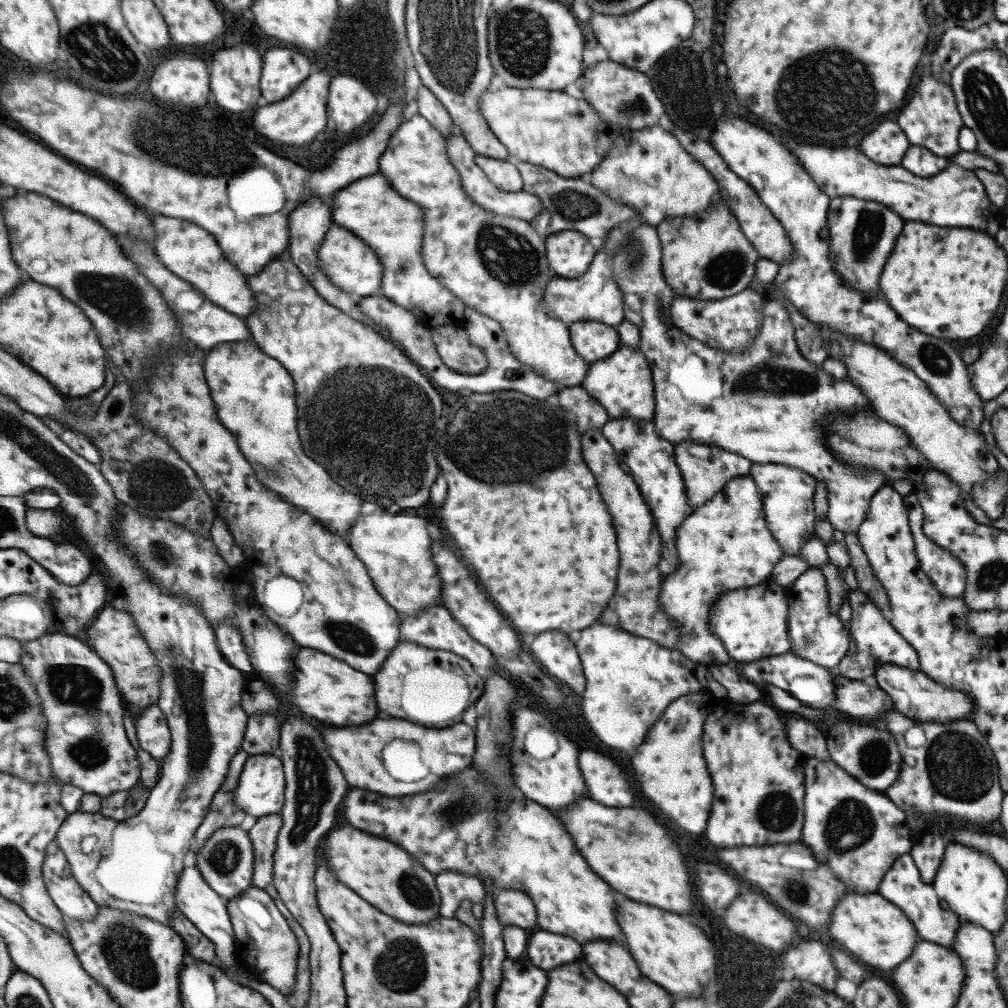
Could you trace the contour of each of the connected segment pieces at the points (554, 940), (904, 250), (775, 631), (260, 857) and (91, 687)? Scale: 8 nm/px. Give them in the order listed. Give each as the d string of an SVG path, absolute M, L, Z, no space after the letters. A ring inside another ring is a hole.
M538 929L526 943L524 955L545 970L577 960L581 954L580 944L571 937Z
M905 222L895 248L882 266L878 287L897 316L935 338L979 334L997 310L1007 284L1005 252L983 232Z
M771 578L755 586L719 594L710 606L708 623L711 624L711 632L723 644L725 652L737 662L751 662L790 650L786 591Z
M268 814L249 827L255 851L254 884L261 889L274 884L274 856L283 825L282 814Z
M50 632L41 638L26 641L23 645L24 653L20 663L35 685L39 697L43 699L42 709L47 721L46 751L60 782L78 786L86 794L96 794L103 798L140 785L141 762L125 732L127 708L111 665L91 646L63 632Z

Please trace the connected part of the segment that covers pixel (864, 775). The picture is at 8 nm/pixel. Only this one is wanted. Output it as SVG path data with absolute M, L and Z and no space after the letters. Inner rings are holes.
M837 722L827 730L825 740L829 758L854 776L865 788L883 794L895 782L901 759L894 738L885 728L867 722L861 722L859 726Z

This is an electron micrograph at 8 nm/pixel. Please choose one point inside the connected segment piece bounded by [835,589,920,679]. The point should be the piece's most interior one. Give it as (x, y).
(872, 640)

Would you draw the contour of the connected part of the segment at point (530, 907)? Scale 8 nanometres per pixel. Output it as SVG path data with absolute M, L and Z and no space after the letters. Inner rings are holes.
M501 888L496 890L494 901L495 914L502 927L518 926L525 929L537 922L537 909L525 892Z

